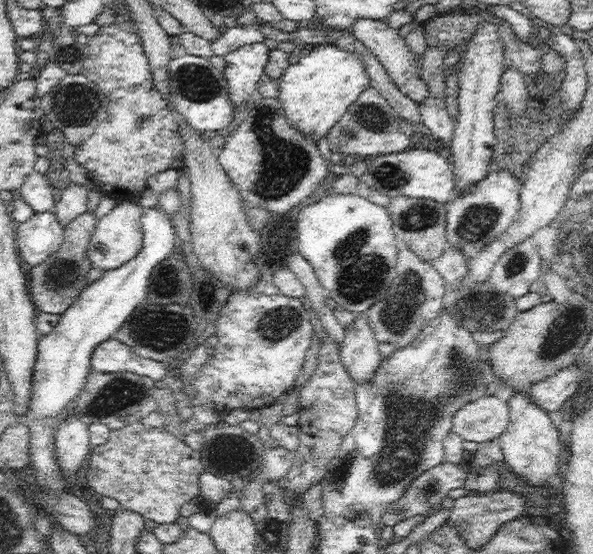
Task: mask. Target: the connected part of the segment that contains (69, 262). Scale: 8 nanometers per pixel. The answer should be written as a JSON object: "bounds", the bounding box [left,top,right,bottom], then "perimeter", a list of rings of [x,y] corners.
{"bounds":[27,211,99,314],"perimeter":[[[92,211],[84,212],[78,216],[65,228],[64,238],[59,249],[50,254],[44,262],[31,268],[31,272],[27,276],[28,294],[35,307],[44,312],[62,314],[88,286],[86,276],[93,264],[89,259],[87,248],[98,222],[99,220],[94,217]]]}

